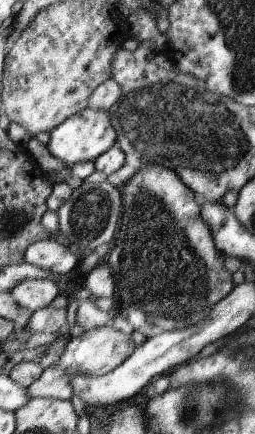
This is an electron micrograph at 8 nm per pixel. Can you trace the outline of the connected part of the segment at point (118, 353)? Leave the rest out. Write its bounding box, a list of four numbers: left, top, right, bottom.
[26,325,135,400]

